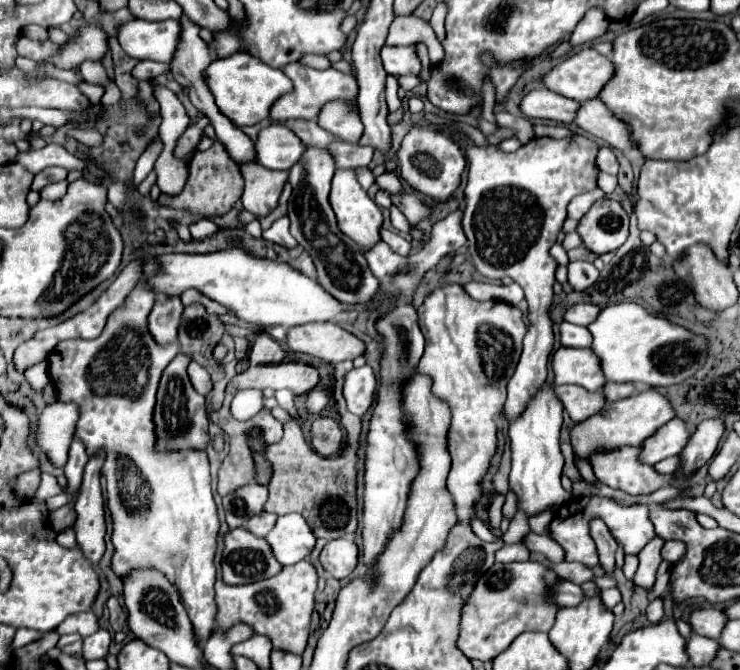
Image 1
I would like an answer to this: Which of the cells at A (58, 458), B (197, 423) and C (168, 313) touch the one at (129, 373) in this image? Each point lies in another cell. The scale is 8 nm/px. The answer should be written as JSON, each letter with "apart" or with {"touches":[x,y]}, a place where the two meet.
{"A":{"touches":[77,413]},"B":{"touches":[153,416]},"C":{"touches":[149,329]}}

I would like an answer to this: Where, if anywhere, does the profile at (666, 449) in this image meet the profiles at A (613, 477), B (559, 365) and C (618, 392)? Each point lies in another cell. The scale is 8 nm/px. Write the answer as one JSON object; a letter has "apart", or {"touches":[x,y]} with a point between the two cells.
{"A":{"touches":[641,461]},"B":"apart","C":"apart"}

